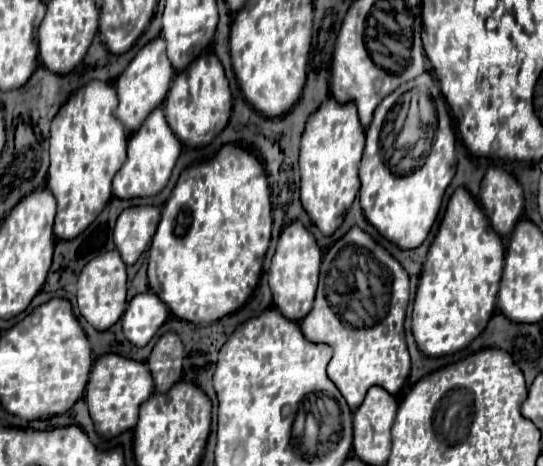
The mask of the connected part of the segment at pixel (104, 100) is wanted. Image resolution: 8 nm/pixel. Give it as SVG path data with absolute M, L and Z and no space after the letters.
M92 80L80 88L52 120L48 190L58 202L54 236L60 240L80 236L112 198L112 178L126 160L128 144L128 132L118 124L114 108L118 108L114 86Z

